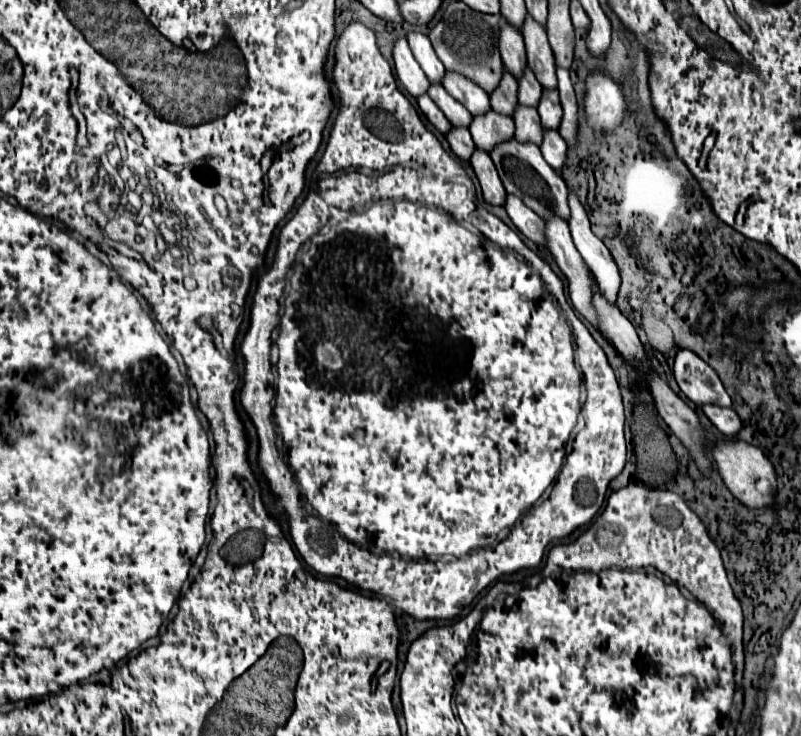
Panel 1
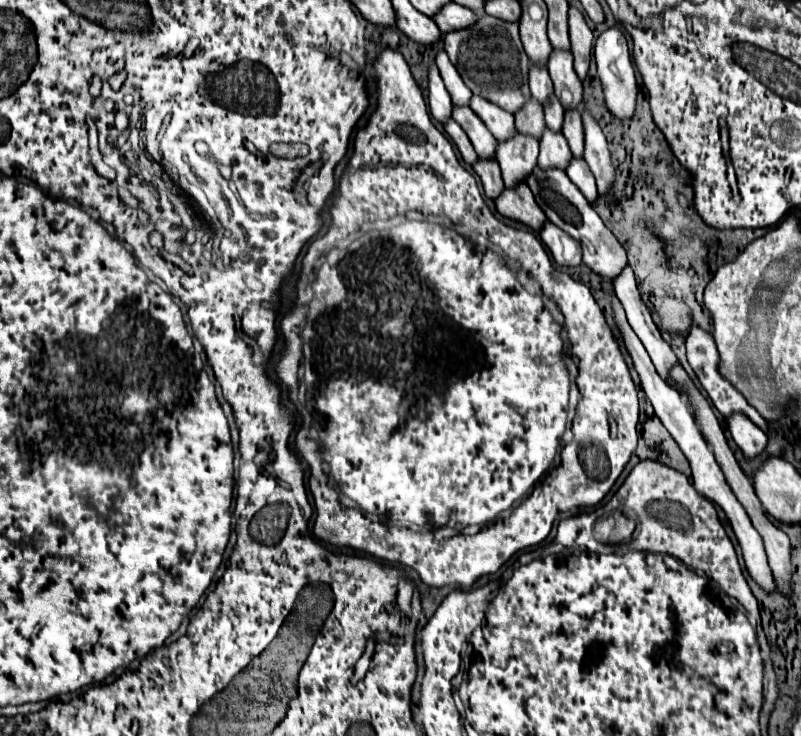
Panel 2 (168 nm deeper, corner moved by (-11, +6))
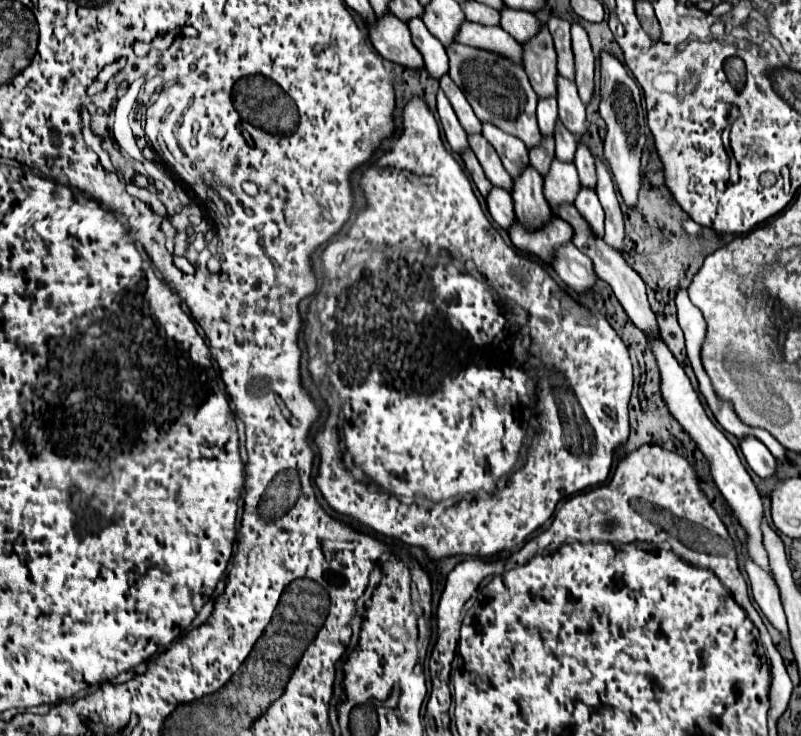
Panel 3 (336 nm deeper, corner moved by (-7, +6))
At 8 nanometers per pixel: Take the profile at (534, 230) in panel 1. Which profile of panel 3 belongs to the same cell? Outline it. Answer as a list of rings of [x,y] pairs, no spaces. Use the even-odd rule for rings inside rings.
[[[564,244],[554,254],[554,270],[562,282],[578,294],[586,294],[598,282],[598,276],[592,268],[592,260],[582,254],[574,244]]]

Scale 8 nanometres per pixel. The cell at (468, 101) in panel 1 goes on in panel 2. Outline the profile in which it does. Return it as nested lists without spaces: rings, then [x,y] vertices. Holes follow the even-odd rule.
[[[472,96],[470,108],[482,118],[482,122],[488,126],[488,130],[494,134],[494,138],[504,140],[506,134],[514,130],[514,116],[510,112],[504,112],[500,106],[492,104],[490,100],[484,100],[482,96]]]

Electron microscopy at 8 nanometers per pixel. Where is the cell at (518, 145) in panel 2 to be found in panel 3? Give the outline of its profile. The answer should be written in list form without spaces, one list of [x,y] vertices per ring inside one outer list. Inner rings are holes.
[[[528,166],[520,174],[520,178],[514,180],[512,198],[514,198],[516,216],[520,218],[520,222],[524,222],[526,228],[546,226],[552,220],[550,218],[552,210],[548,206],[548,200],[544,198],[542,176],[532,166]]]

